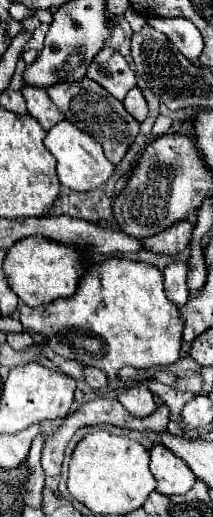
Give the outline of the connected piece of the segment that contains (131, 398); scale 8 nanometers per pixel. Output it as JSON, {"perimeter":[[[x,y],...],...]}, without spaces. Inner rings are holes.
{"perimeter":[[[135,385],[135,387],[123,389],[119,395],[119,401],[133,417],[147,417],[157,409],[155,401],[153,401],[153,393],[145,385]]]}

